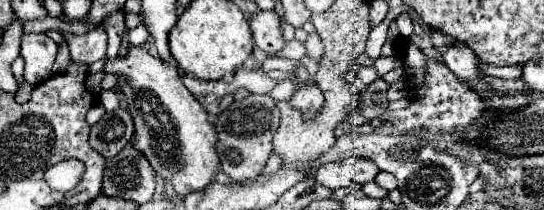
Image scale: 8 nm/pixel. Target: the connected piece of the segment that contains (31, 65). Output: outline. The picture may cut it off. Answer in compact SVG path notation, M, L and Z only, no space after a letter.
M45 33L23 35L21 57L25 59L25 79L29 85L35 87L51 77L51 67L55 63L57 49L59 45Z

